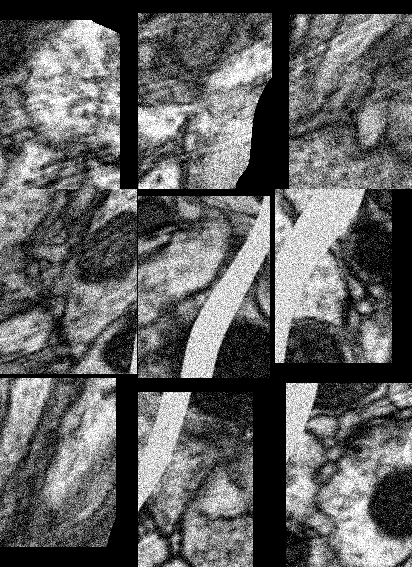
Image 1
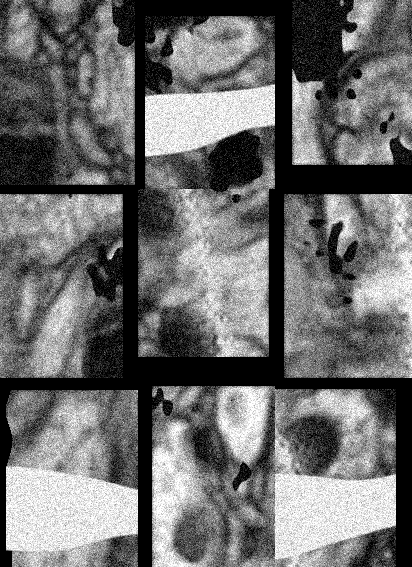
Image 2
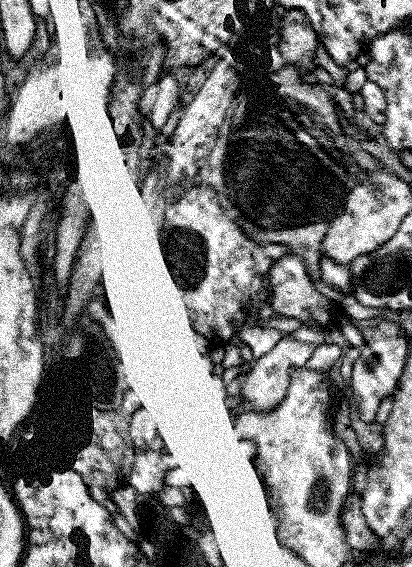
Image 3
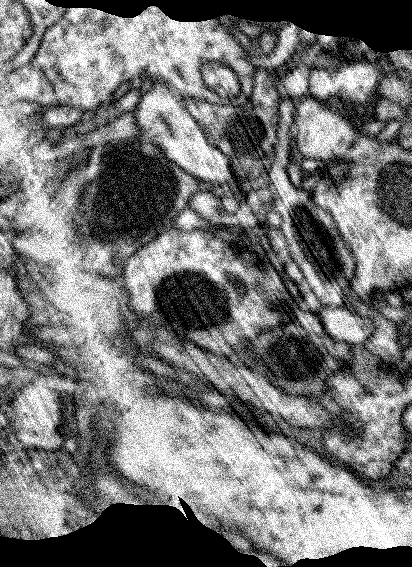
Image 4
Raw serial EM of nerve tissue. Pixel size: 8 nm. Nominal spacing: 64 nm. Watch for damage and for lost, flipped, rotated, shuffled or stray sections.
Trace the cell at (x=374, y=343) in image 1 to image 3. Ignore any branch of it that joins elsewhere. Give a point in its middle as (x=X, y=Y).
(x=144, y=424)

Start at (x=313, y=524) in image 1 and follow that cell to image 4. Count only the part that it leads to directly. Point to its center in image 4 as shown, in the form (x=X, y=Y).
(x=188, y=220)

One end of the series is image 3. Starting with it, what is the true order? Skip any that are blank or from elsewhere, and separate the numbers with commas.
3, 2, 4, 1

